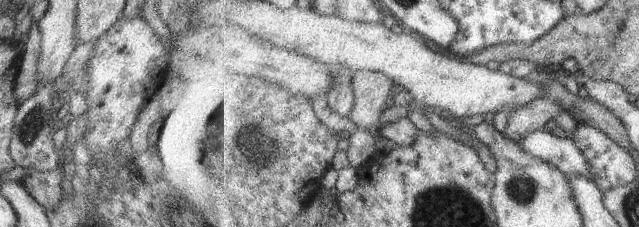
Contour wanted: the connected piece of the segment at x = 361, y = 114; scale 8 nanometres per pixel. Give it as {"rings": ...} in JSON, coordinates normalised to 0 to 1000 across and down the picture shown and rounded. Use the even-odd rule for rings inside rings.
{"rings":[[[563,308],[556,326],[554,388],[557,467],[546,520],[563,573],[579,573],[582,590],[595,595],[595,515],[598,493],[612,467],[624,392],[623,366],[604,322]]]}

